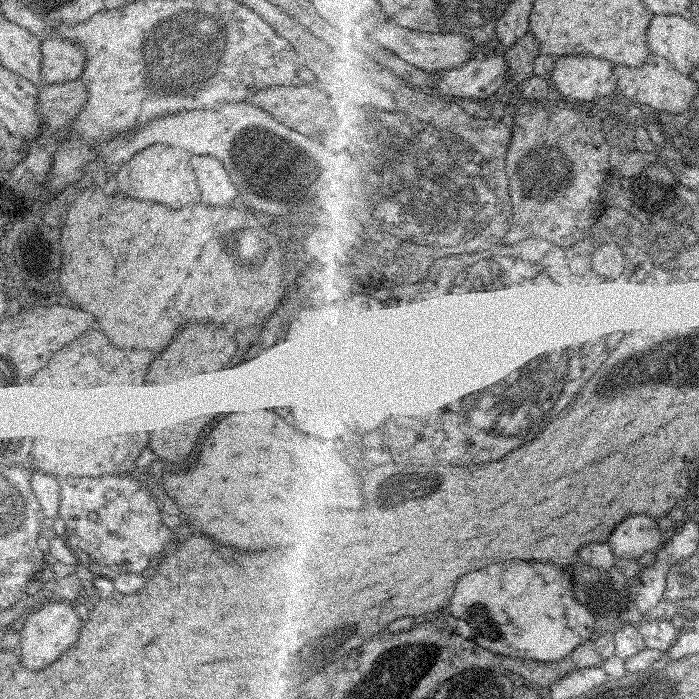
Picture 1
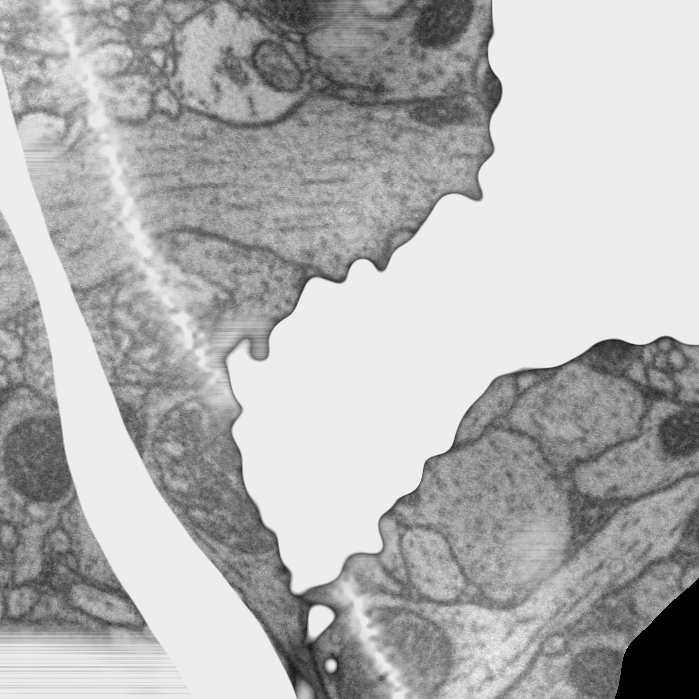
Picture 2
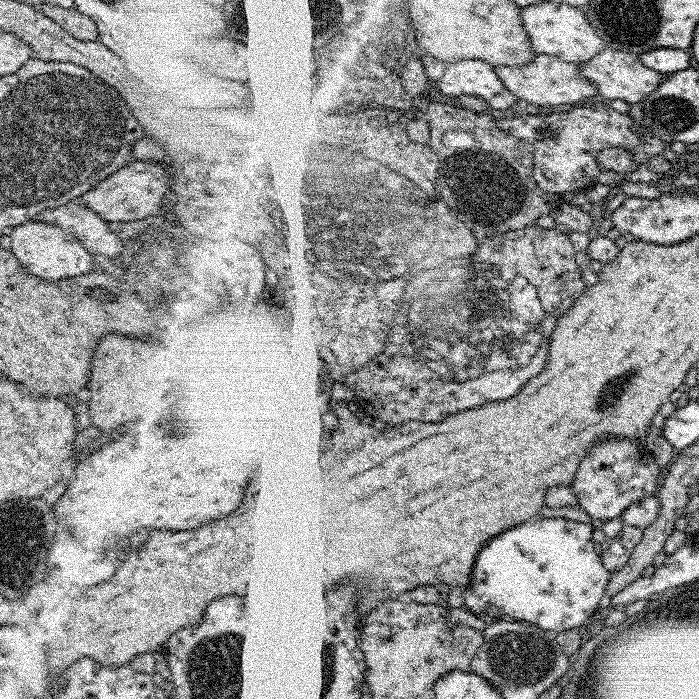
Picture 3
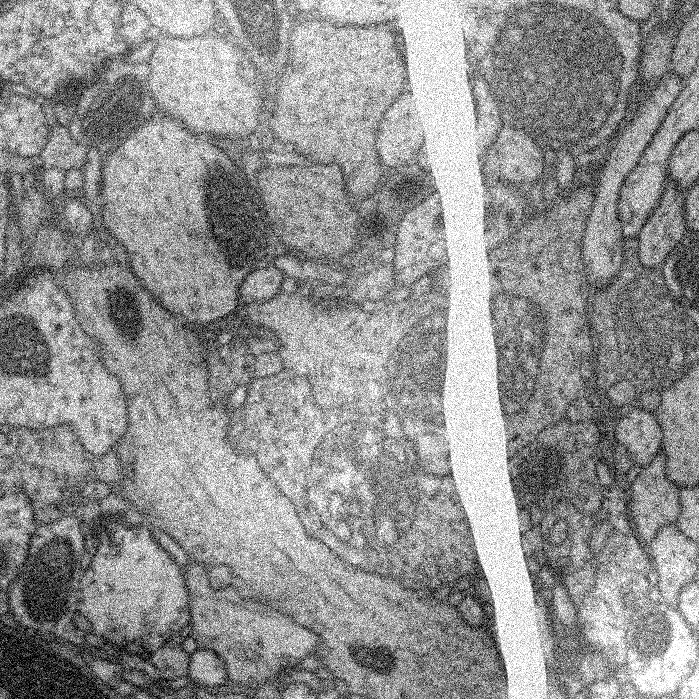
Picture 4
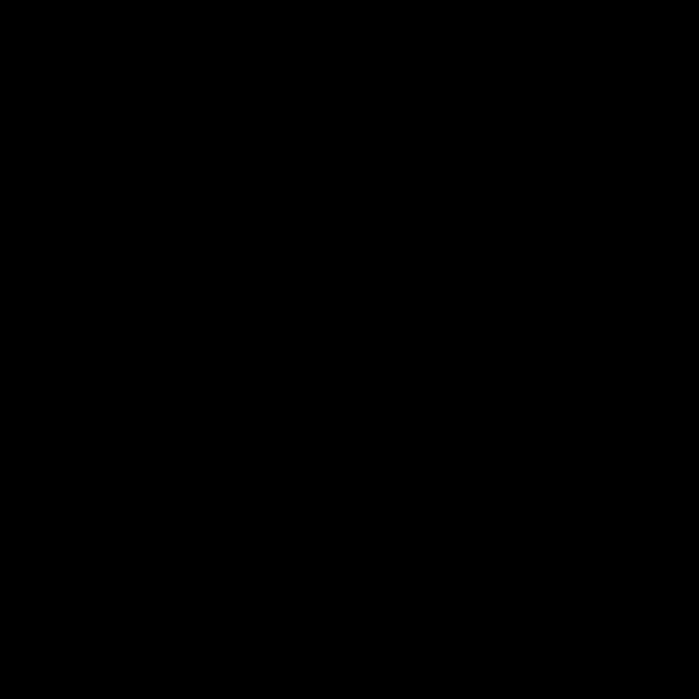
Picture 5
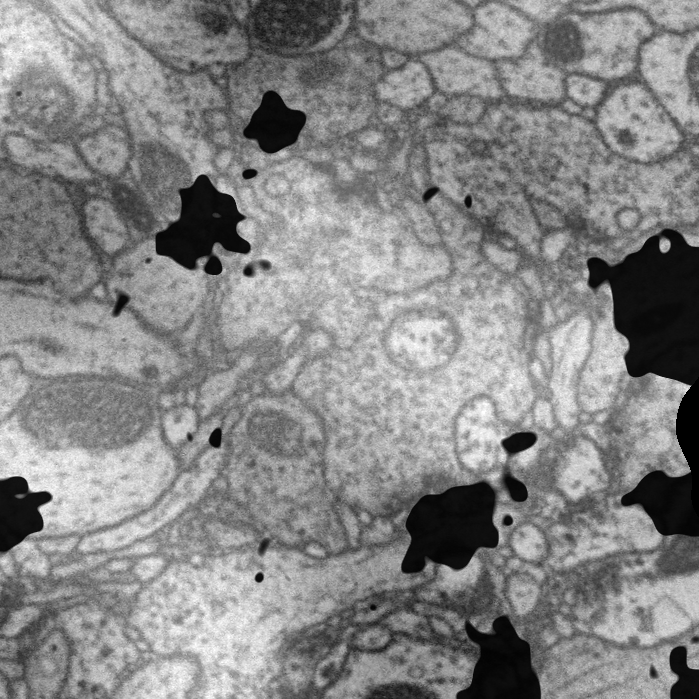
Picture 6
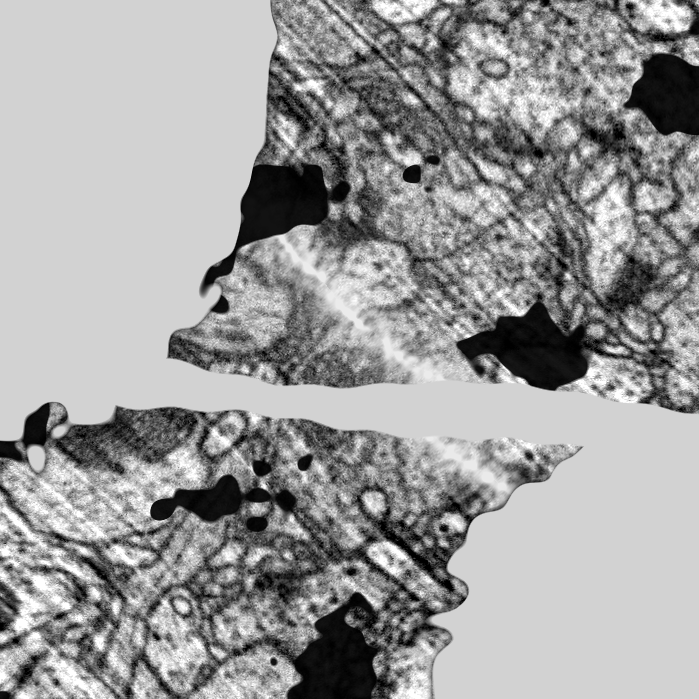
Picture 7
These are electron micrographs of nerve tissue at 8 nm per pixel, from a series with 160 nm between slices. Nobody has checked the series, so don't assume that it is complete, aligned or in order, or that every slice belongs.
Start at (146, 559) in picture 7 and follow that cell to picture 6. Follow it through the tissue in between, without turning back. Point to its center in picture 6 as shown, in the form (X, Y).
(191, 486)

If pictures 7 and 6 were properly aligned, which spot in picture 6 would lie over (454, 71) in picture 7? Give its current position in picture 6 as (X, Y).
(425, 156)

